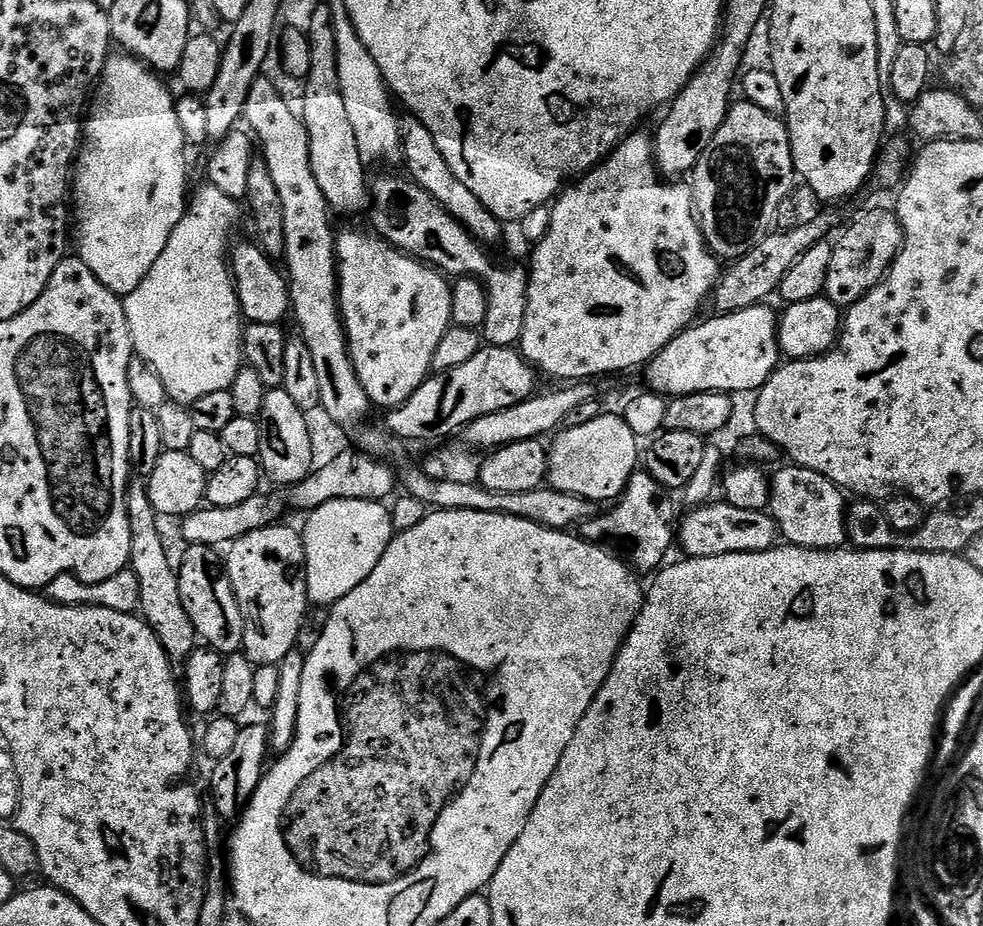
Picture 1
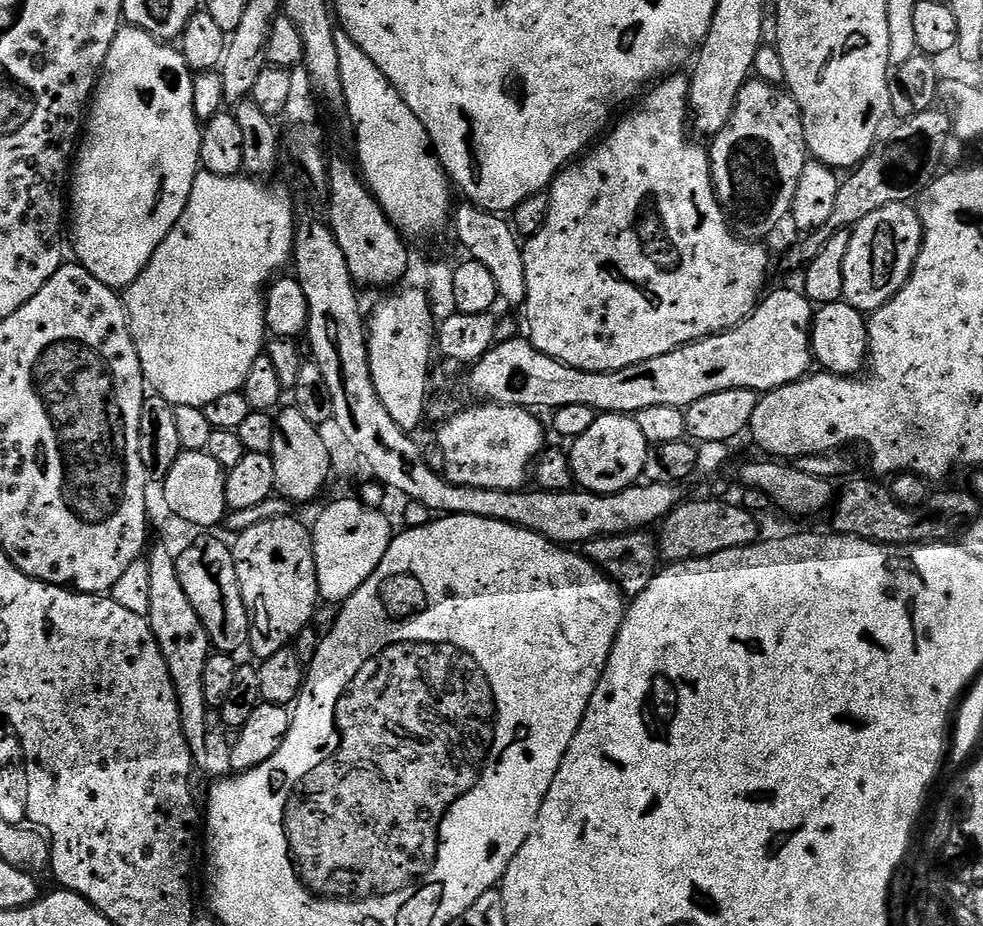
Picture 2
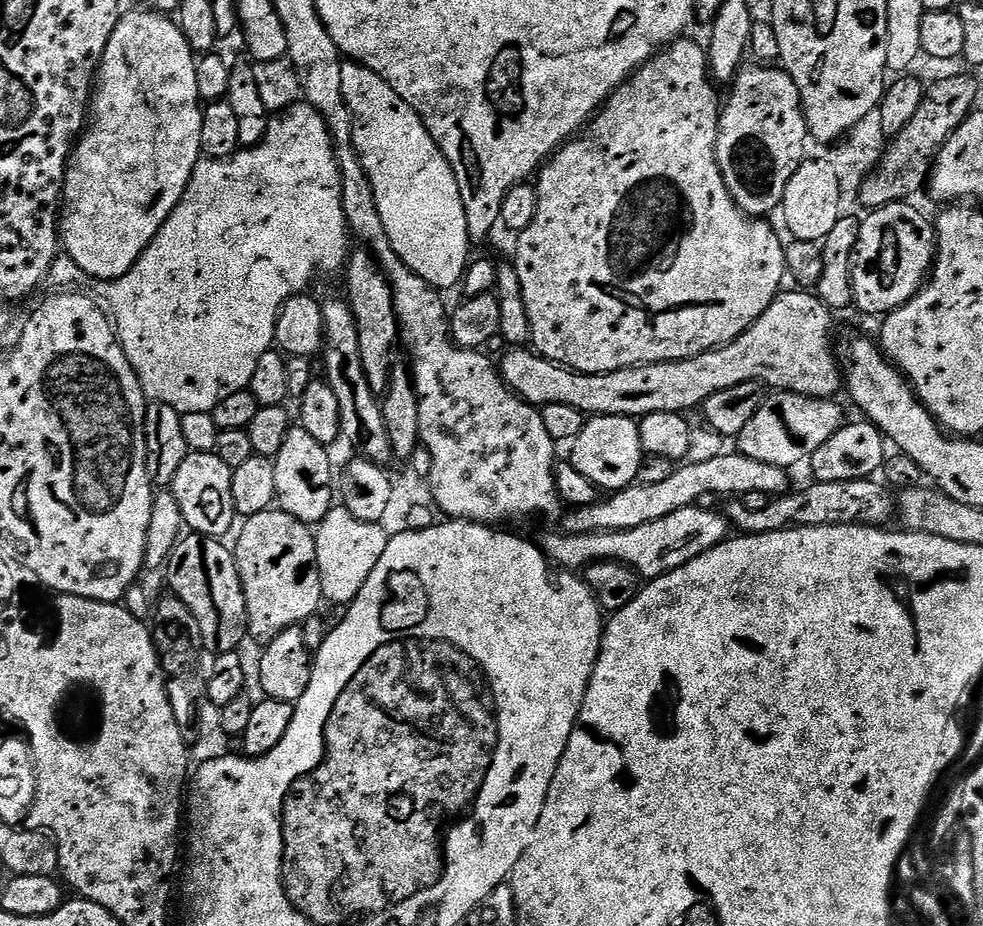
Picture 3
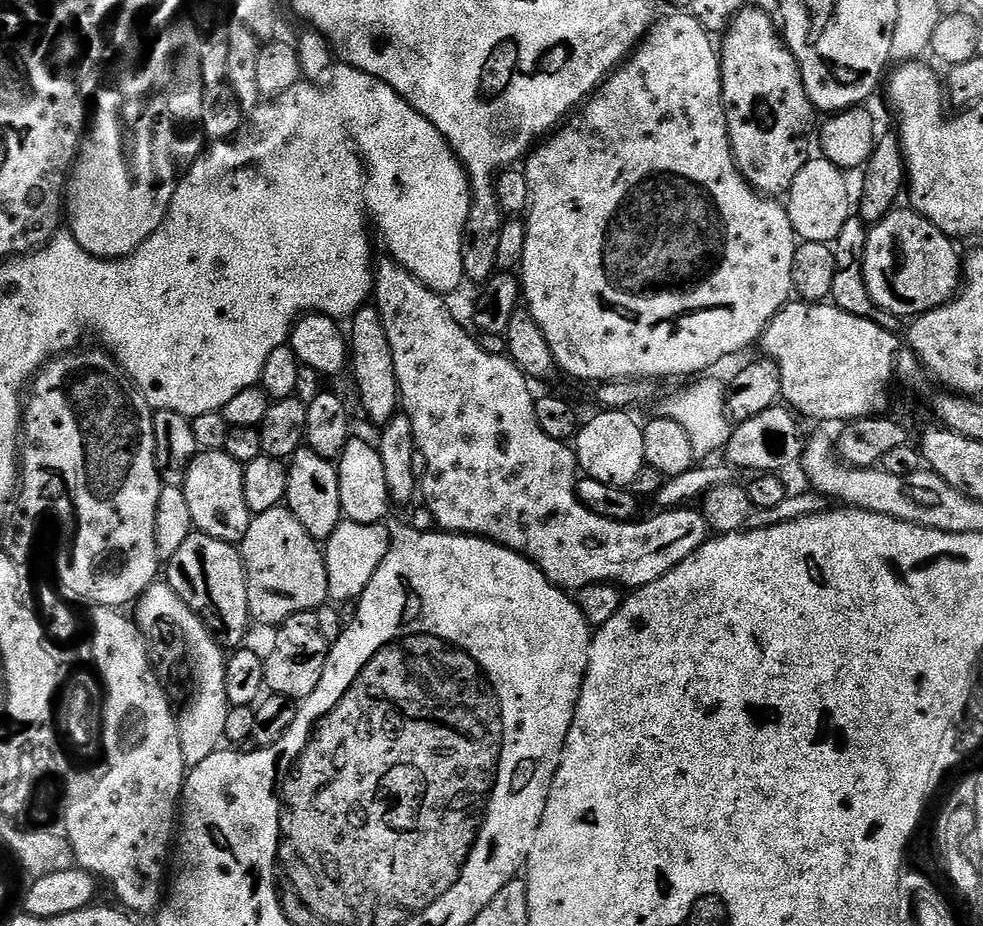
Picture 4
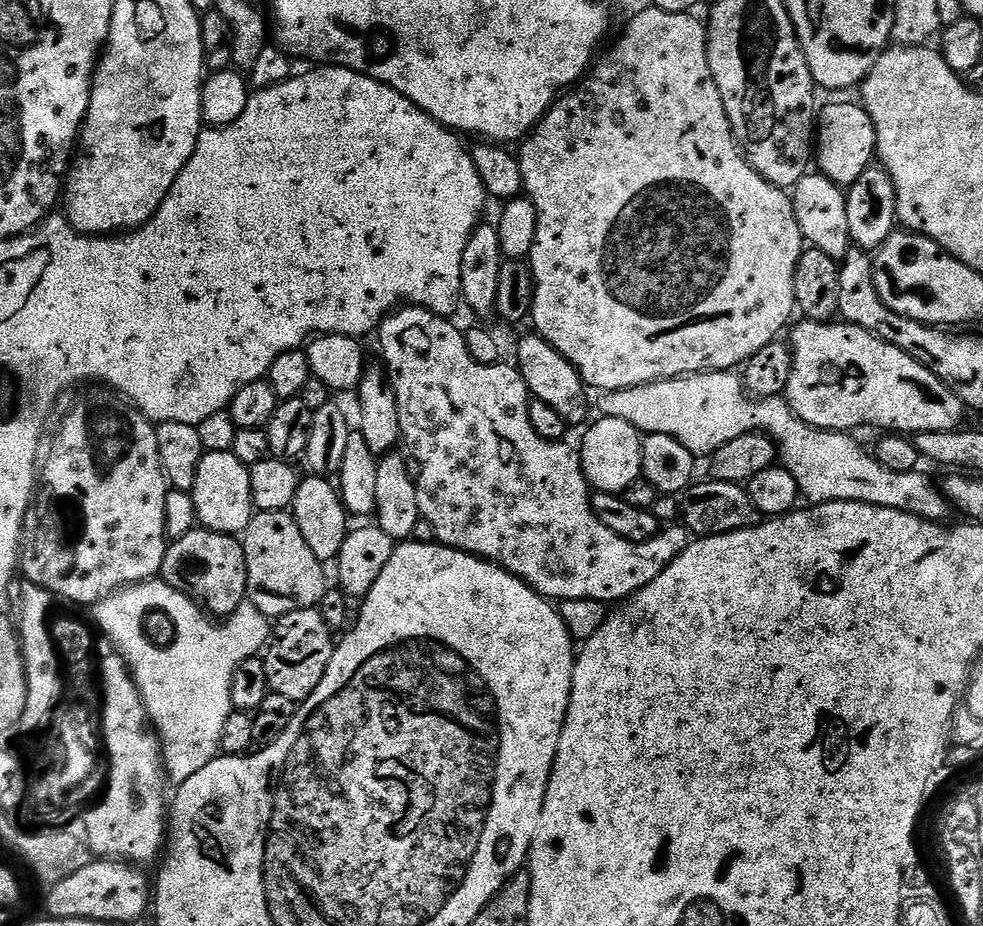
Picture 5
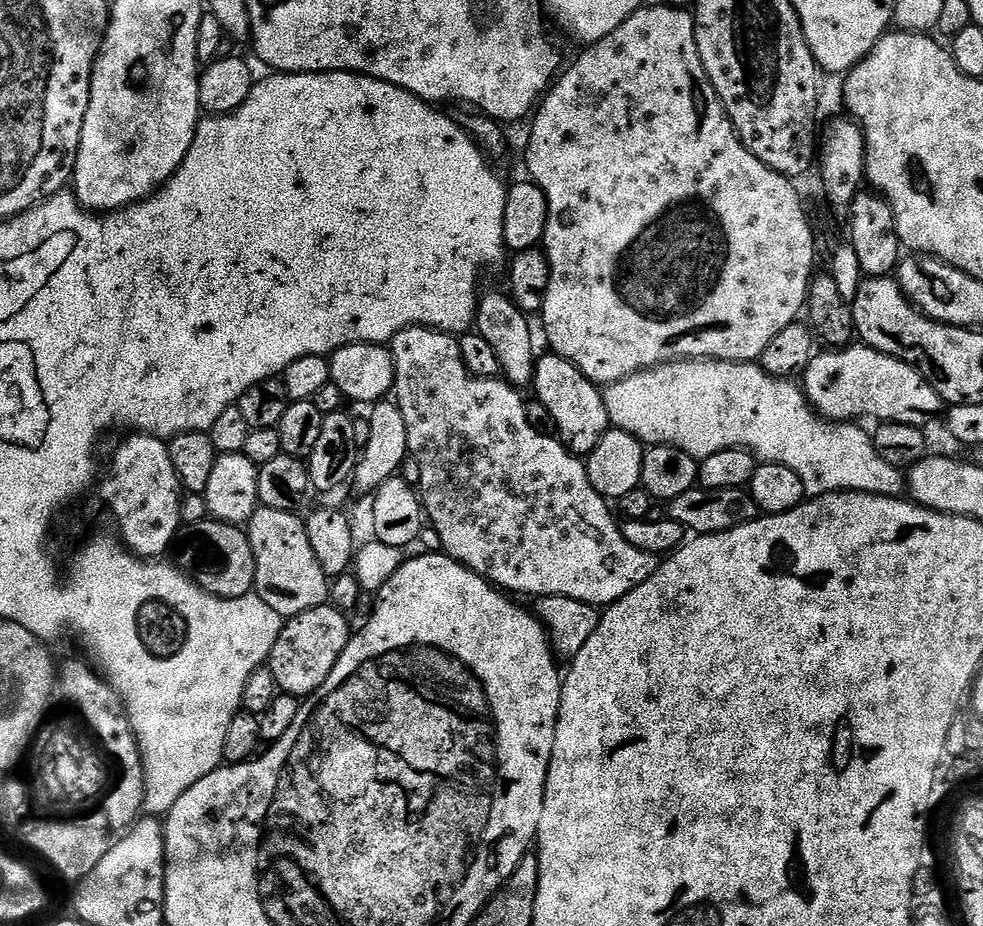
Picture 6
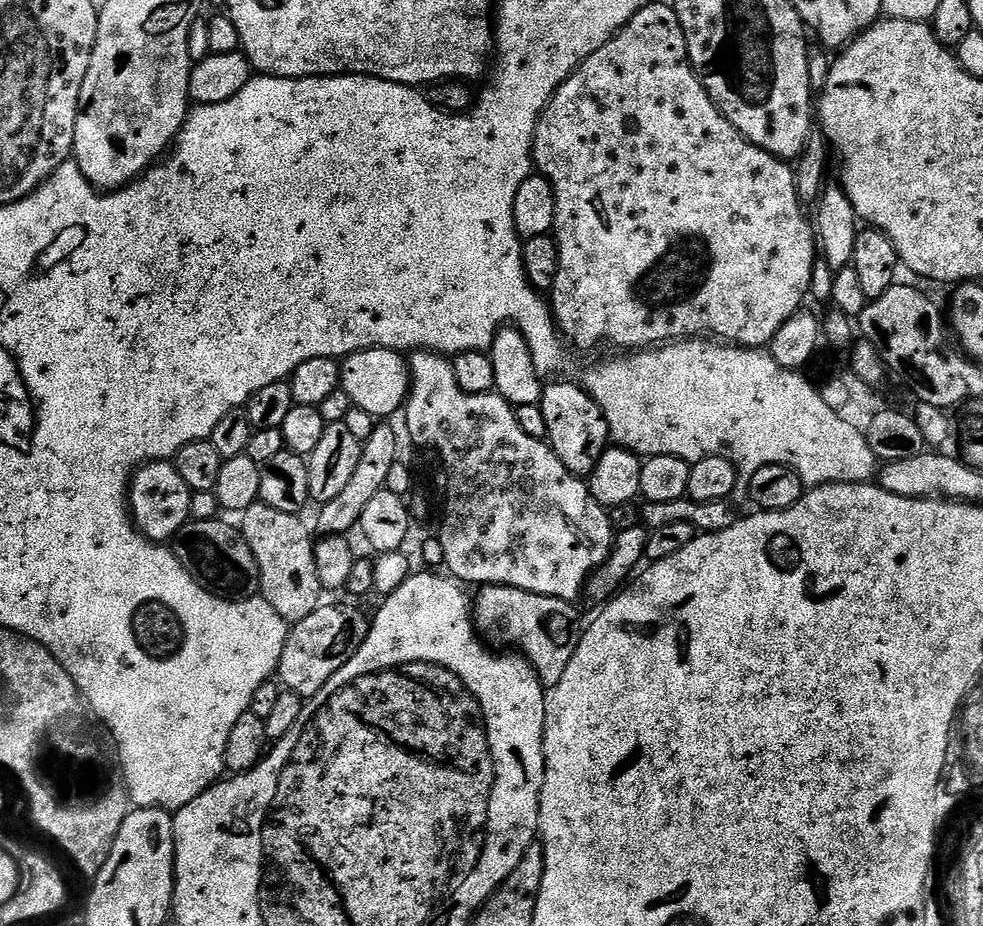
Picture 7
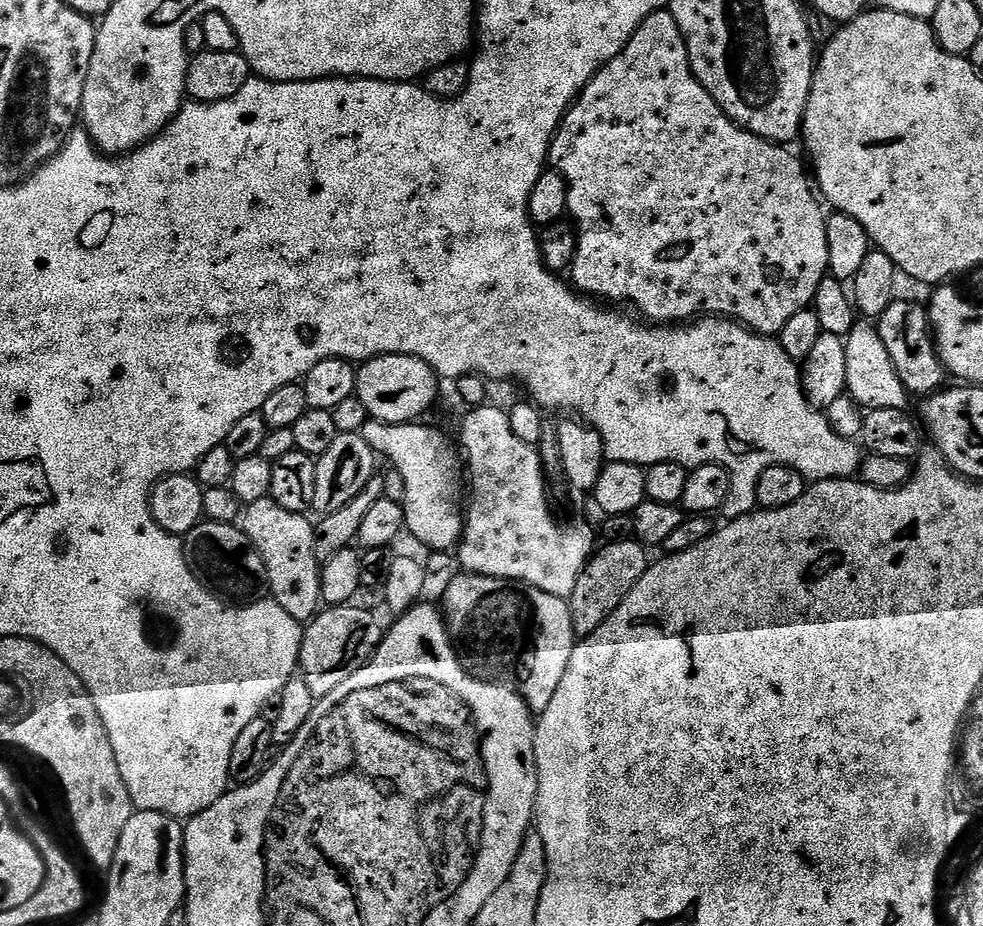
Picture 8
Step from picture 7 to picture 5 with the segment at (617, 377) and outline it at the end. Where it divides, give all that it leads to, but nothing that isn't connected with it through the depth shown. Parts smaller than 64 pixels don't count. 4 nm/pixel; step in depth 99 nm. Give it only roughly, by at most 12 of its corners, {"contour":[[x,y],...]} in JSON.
{"contour":[[735,371],[609,392],[603,415],[696,458],[772,437],[801,497],[937,522],[923,471],[889,470],[855,435],[811,428]]}

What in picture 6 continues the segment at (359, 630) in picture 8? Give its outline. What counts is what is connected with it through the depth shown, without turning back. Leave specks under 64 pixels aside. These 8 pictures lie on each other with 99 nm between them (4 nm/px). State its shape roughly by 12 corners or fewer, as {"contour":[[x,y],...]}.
{"contour":[[327,603],[275,633],[266,666],[283,695],[313,696],[354,635]]}

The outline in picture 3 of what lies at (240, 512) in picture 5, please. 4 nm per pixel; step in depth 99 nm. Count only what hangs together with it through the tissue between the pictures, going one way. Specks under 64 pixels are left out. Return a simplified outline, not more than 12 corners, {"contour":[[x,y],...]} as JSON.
{"contour":[[193,452],[170,485],[184,523],[227,537],[238,520],[234,469]]}

